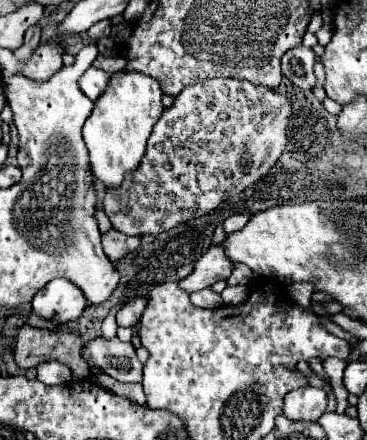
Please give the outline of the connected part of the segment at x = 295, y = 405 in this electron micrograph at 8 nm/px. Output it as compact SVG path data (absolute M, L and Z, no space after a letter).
M318 388L294 390L284 398L284 416L290 420L316 422L326 410L326 392Z

